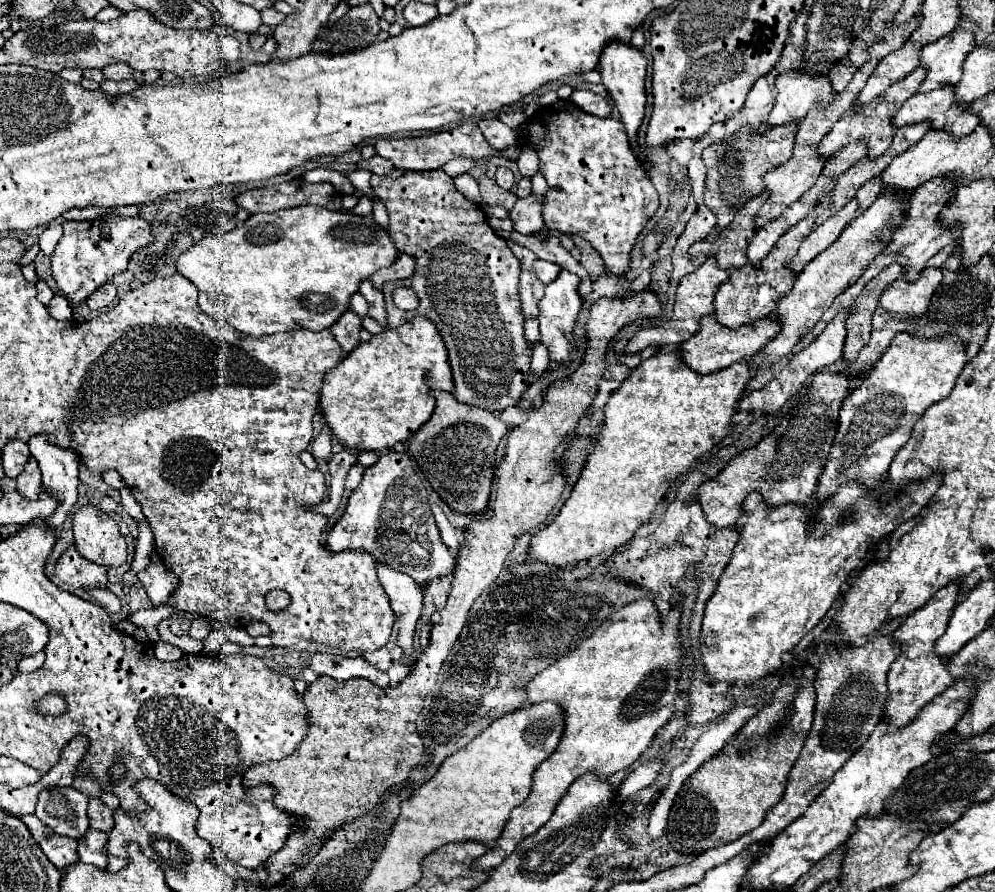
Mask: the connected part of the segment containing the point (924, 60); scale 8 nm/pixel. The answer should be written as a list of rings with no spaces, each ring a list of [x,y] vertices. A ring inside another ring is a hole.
[[[956,27],[952,33],[940,37],[922,49],[920,63],[928,67],[928,75],[920,85],[922,93],[940,89],[944,85],[956,85],[962,77],[962,63],[966,55],[976,47],[974,31]]]

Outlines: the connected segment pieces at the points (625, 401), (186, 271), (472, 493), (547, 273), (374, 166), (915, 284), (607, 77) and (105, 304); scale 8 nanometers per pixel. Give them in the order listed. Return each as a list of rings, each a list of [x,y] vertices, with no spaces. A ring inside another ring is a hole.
[[[658,351],[656,355],[642,361],[632,371],[632,375],[622,381],[620,389],[610,395],[604,407],[606,421],[596,439],[596,449],[588,457],[588,463],[574,485],[572,495],[566,499],[556,519],[532,537],[530,559],[566,567],[628,543],[636,529],[650,519],[656,505],[664,499],[670,483],[680,473],[684,473],[694,459],[708,453],[734,431],[732,415],[738,411],[738,401],[748,389],[752,377],[754,375],[750,367],[746,367],[746,361],[738,361],[716,373],[698,375],[686,367],[680,351]]]
[[[302,205],[278,213],[250,215],[236,231],[202,239],[178,257],[176,269],[198,287],[198,305],[206,315],[230,323],[246,335],[262,337],[296,331],[296,327],[310,331],[332,327],[346,313],[352,295],[358,293],[358,283],[378,269],[394,265],[398,255],[390,233],[372,217]]]
[[[432,391],[436,409],[432,419],[424,423],[408,441],[410,453],[420,465],[432,489],[446,505],[468,505],[468,515],[484,513],[490,501],[492,477],[496,467],[496,447],[508,433],[506,425],[490,411],[462,405],[452,393]]]
[[[538,259],[538,261],[534,263],[534,271],[536,271],[536,275],[538,275],[538,279],[540,279],[542,283],[552,283],[552,281],[558,277],[560,267],[554,265],[554,263],[548,263],[548,261]]]
[[[378,154],[370,157],[370,159],[366,159],[366,161],[362,161],[362,163],[358,163],[358,167],[360,169],[368,169],[368,171],[372,171],[376,175],[388,175],[394,169],[394,165],[390,161],[382,159]]]
[[[938,267],[922,269],[918,281],[900,277],[890,287],[886,287],[884,295],[880,297],[880,307],[892,313],[908,313],[920,317],[926,311],[930,297],[934,295],[940,281],[942,271]]]
[[[612,41],[610,45],[606,45],[602,57],[600,57],[600,75],[602,75],[602,85],[608,89],[618,113],[620,113],[620,119],[626,127],[626,133],[630,137],[630,141],[636,139],[638,135],[638,127],[642,125],[642,119],[644,119],[644,113],[646,113],[646,87],[644,87],[644,79],[646,79],[646,59],[644,55],[630,47],[630,45],[622,45],[618,41]]]
[[[104,283],[86,299],[86,303],[92,311],[104,311],[114,303],[114,299],[116,299],[116,289],[112,287],[112,283]]]

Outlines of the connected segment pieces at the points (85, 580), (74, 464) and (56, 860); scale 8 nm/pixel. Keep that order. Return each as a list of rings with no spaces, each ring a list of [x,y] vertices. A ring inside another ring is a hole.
[[[72,545],[56,563],[56,575],[72,585],[74,589],[92,589],[92,587],[106,587],[108,585],[108,577],[106,577],[108,567],[102,565],[94,565],[90,561],[86,561],[76,547]]]
[[[44,435],[32,437],[30,443],[28,443],[28,447],[30,447],[32,457],[40,465],[40,471],[42,471],[42,487],[58,501],[58,507],[56,507],[54,515],[50,515],[46,519],[46,525],[54,531],[56,539],[60,539],[60,533],[62,533],[62,525],[66,521],[66,515],[68,515],[70,507],[76,503],[76,499],[78,499],[78,457],[72,451],[68,451],[68,449],[50,445]]]
[[[18,815],[18,819],[22,823],[26,823],[28,831],[32,833],[32,837],[36,839],[36,843],[40,845],[40,849],[44,851],[44,855],[50,859],[52,865],[56,865],[56,869],[64,871],[66,867],[78,863],[78,843],[70,837],[62,837],[62,835],[54,835],[54,831],[46,829],[46,825],[42,821],[36,819],[36,815]]]

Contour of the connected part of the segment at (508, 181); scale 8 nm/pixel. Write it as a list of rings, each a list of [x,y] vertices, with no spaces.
[[[498,167],[498,171],[496,171],[496,183],[498,183],[502,189],[512,189],[512,187],[514,187],[512,171],[506,169],[506,167]]]

